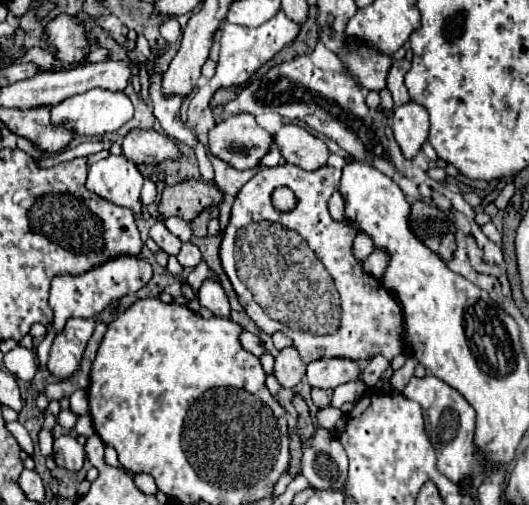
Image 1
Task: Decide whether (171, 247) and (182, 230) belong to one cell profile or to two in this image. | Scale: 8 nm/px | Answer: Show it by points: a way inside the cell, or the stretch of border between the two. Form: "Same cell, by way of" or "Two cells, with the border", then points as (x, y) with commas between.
Two cells, with the border (163, 218), (166, 229), (183, 242)

